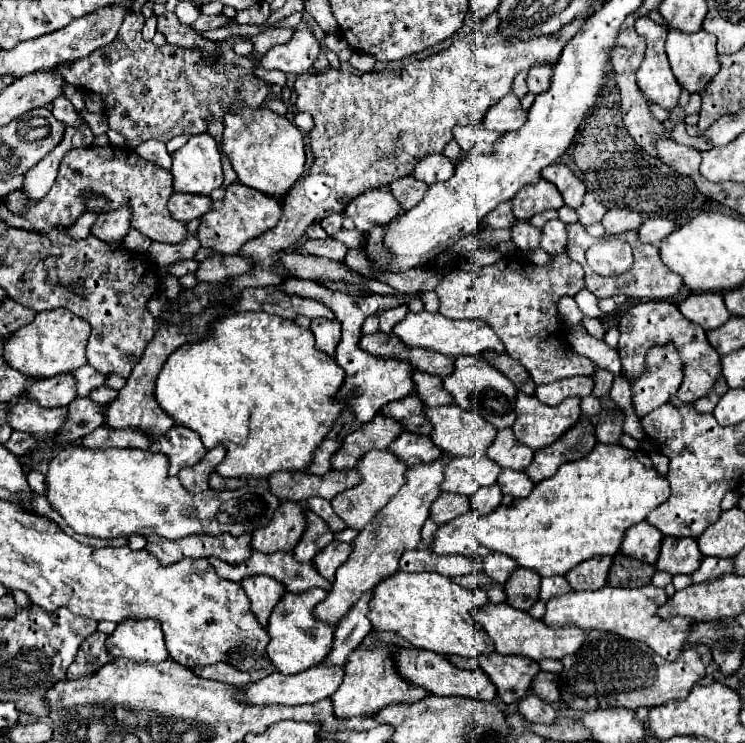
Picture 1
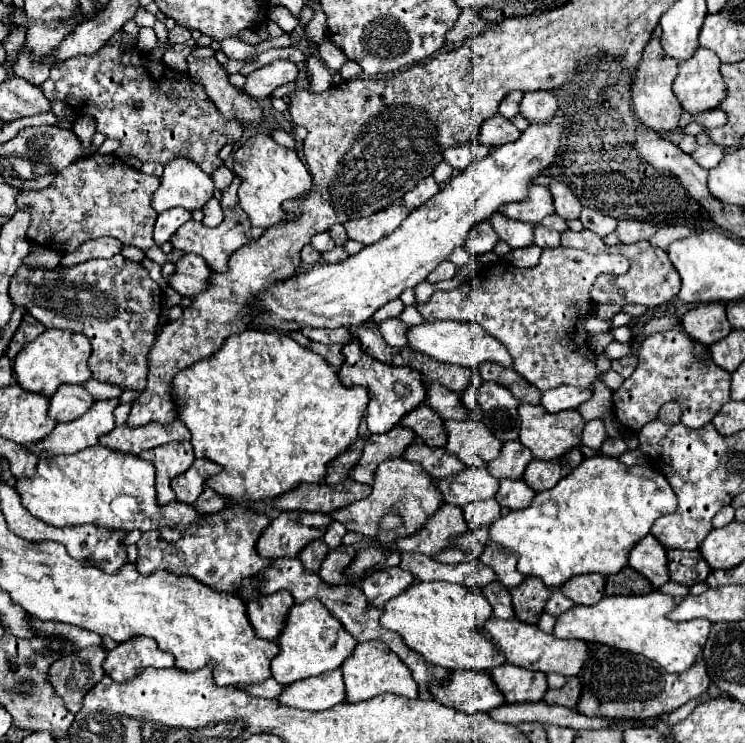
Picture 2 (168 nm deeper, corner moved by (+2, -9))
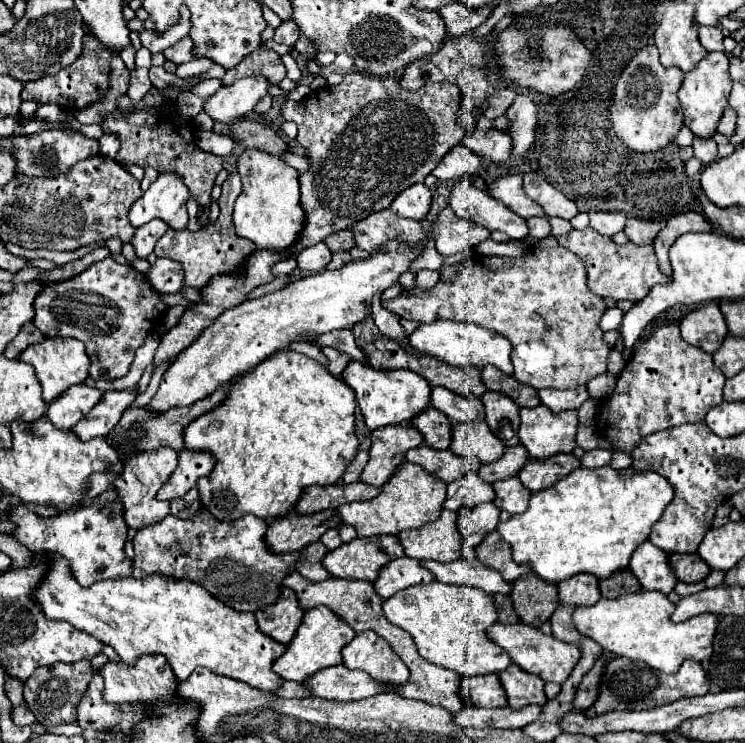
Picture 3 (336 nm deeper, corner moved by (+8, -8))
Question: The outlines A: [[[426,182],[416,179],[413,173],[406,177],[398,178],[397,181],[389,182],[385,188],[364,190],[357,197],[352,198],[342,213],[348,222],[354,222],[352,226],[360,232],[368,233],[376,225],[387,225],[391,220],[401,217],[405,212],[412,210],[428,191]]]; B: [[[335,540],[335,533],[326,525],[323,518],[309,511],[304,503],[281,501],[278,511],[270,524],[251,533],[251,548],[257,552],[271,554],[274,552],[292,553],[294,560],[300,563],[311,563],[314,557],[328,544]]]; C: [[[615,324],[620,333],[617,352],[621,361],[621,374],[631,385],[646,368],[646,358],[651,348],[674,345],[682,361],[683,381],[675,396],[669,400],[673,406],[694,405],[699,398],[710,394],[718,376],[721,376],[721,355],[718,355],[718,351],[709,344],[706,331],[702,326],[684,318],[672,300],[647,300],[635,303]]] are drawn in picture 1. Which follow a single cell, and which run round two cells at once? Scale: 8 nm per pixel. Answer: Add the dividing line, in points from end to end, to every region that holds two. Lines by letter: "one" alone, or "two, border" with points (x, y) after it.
A: two, border (387, 187), (389, 193), (400, 206), (397, 213), (398, 216)
B: two, border (308, 510), (304, 513), (306, 525), (292, 552)
C: one

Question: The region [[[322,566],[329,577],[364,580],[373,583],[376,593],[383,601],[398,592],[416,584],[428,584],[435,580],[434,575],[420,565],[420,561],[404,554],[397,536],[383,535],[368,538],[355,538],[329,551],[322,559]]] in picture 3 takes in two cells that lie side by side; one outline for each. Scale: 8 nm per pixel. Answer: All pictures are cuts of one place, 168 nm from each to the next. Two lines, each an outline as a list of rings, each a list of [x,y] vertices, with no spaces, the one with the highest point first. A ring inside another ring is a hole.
[[[397,536],[357,537],[324,555],[322,566],[329,577],[373,583],[382,566],[401,556],[405,554]]]
[[[405,555],[382,566],[373,585],[376,593],[386,601],[399,590],[434,580],[434,575],[422,567],[420,561]]]

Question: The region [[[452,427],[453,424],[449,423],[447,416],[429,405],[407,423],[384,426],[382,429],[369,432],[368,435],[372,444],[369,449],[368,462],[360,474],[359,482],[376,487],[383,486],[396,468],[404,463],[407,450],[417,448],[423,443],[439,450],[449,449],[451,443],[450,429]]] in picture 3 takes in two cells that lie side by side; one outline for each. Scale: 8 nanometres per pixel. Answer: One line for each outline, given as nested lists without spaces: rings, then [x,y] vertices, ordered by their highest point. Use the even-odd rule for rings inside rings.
[[[431,405],[408,423],[422,434],[424,443],[427,446],[439,450],[449,449],[451,443],[450,429],[453,427],[453,424],[449,423],[447,416]]]
[[[410,423],[384,426],[369,432],[371,446],[366,467],[359,482],[381,487],[390,479],[396,468],[405,461],[407,450],[424,443],[424,437]]]

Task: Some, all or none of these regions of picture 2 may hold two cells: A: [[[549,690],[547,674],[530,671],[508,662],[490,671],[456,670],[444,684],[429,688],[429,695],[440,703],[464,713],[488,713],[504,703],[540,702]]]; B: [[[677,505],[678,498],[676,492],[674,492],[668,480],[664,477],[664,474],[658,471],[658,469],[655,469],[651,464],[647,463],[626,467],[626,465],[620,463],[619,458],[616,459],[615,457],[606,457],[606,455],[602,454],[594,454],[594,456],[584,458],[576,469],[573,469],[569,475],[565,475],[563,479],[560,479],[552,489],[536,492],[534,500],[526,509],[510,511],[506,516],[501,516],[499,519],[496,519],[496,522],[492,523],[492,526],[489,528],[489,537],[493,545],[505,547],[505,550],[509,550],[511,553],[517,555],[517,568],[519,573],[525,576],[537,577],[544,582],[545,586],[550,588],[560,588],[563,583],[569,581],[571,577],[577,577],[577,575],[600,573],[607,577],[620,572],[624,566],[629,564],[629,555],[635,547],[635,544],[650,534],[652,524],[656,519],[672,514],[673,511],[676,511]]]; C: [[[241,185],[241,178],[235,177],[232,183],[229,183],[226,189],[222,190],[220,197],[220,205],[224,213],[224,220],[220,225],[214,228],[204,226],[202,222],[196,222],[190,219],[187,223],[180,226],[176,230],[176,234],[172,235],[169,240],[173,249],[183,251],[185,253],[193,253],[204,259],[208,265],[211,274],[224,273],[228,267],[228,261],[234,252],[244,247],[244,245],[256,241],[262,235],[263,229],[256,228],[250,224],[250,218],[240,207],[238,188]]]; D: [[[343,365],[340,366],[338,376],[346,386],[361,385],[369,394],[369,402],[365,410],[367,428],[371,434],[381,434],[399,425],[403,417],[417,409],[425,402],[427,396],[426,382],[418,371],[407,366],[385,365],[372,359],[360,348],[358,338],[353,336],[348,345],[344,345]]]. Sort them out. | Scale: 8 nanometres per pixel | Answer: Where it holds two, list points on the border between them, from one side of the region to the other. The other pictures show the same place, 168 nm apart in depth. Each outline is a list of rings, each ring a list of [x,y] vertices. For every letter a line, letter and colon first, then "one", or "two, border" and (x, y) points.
A: two, border (489, 671), (491, 679), (502, 693), (506, 702)
B: one
C: one
D: one

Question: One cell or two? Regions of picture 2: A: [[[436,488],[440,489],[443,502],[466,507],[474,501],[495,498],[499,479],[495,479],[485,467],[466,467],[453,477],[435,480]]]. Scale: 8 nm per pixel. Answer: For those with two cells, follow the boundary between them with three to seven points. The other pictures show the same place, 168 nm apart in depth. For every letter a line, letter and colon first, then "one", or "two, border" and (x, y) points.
A: one

